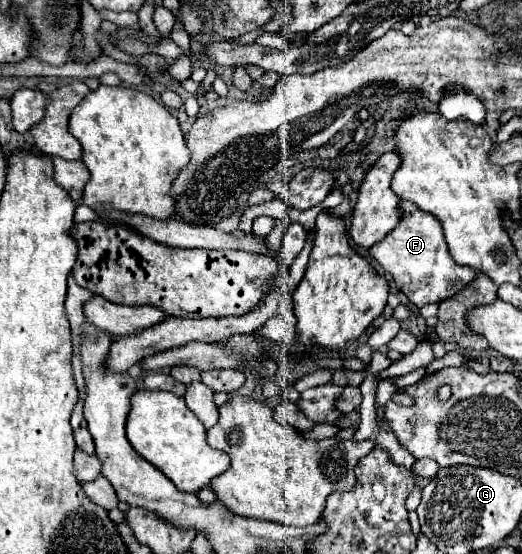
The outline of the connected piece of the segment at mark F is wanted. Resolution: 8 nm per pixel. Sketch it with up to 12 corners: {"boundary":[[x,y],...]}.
{"boundary":[[404,200],[370,256],[416,308],[476,270],[454,262],[436,216]]}

